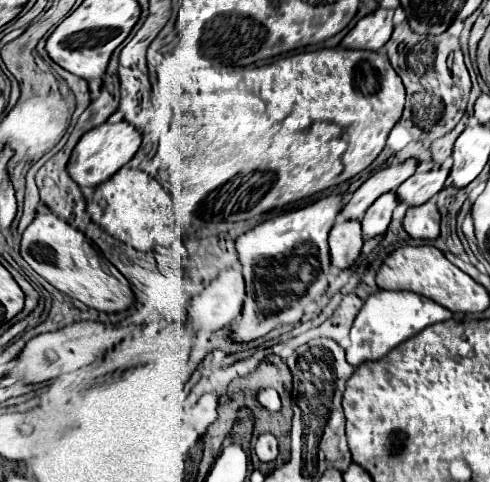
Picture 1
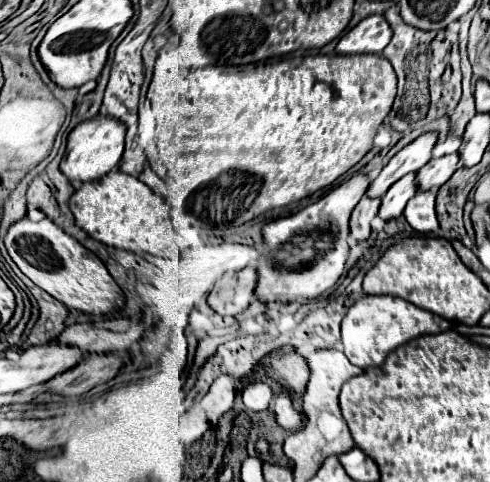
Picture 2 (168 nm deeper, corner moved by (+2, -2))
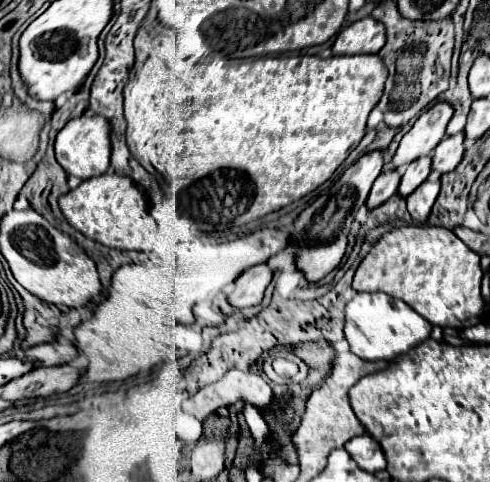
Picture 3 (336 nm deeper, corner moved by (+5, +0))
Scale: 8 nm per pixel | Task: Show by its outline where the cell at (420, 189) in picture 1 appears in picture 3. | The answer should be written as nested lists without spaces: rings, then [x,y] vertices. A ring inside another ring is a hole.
[[[457,133],[453,137],[443,139],[433,153],[433,163],[431,163],[431,171],[443,175],[453,171],[459,161],[463,159],[463,133]]]

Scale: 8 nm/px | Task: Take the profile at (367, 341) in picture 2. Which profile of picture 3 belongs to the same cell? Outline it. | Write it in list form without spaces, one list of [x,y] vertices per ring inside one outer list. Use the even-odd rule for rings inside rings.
[[[357,293],[345,309],[345,339],[351,353],[365,361],[391,361],[425,341],[431,335],[431,329],[433,325],[415,309],[385,293]]]

